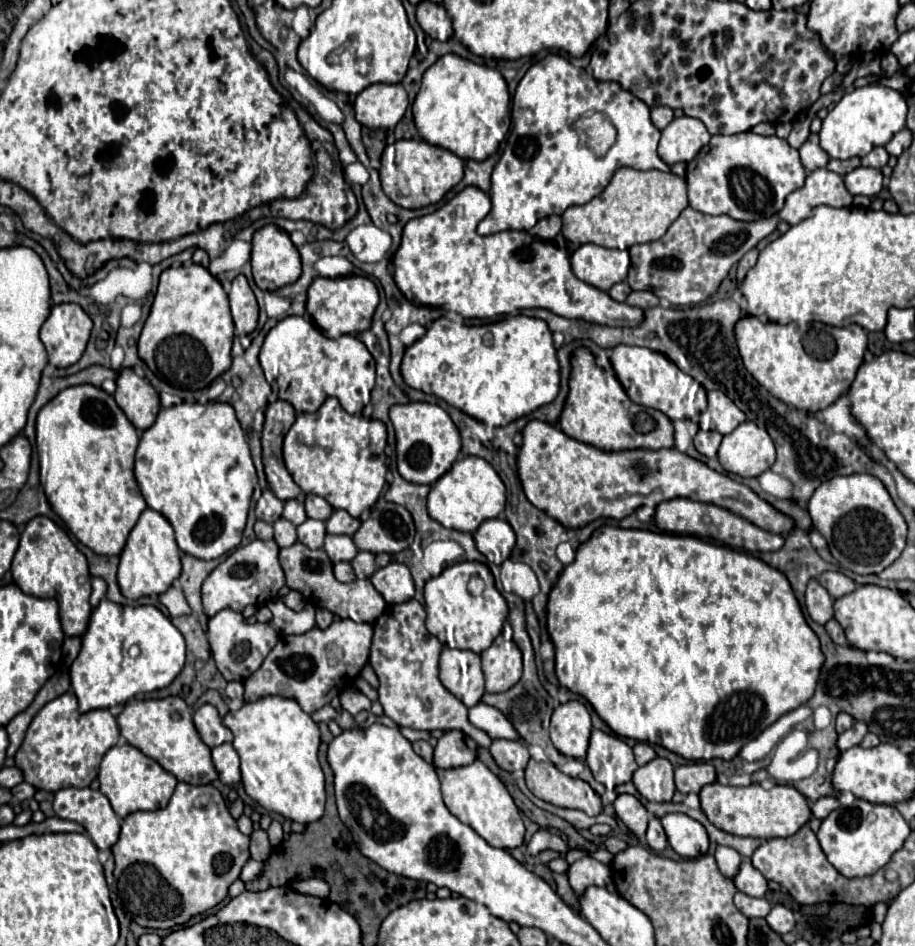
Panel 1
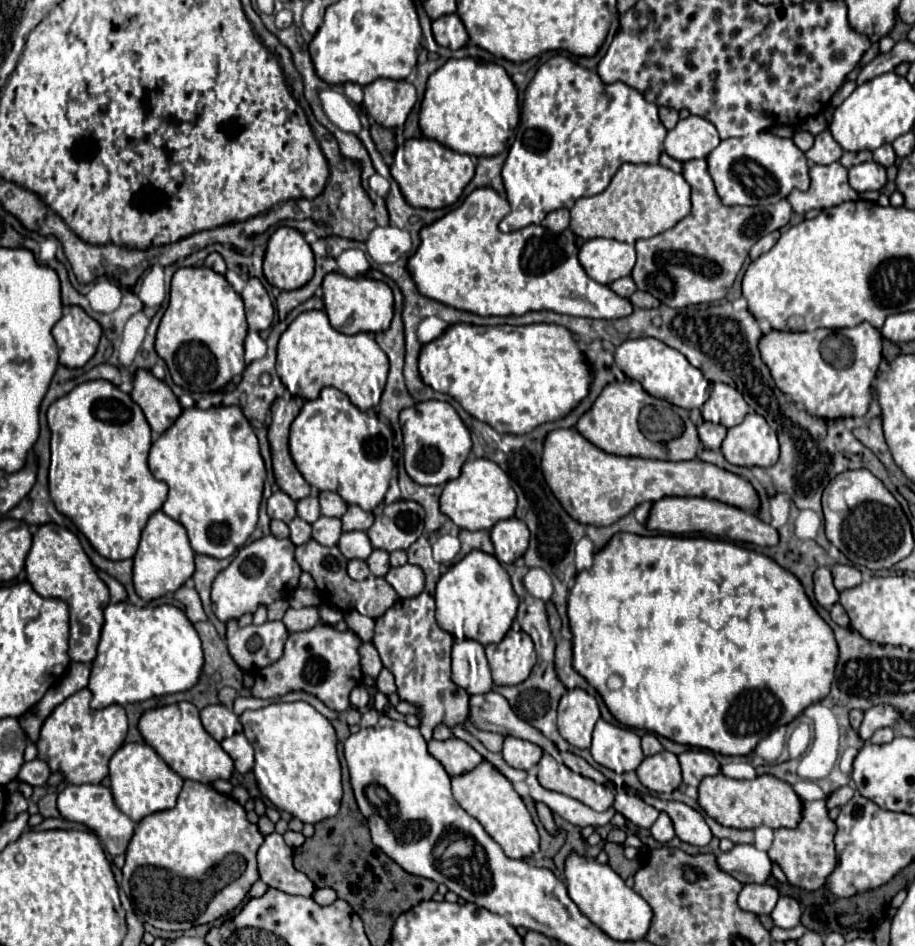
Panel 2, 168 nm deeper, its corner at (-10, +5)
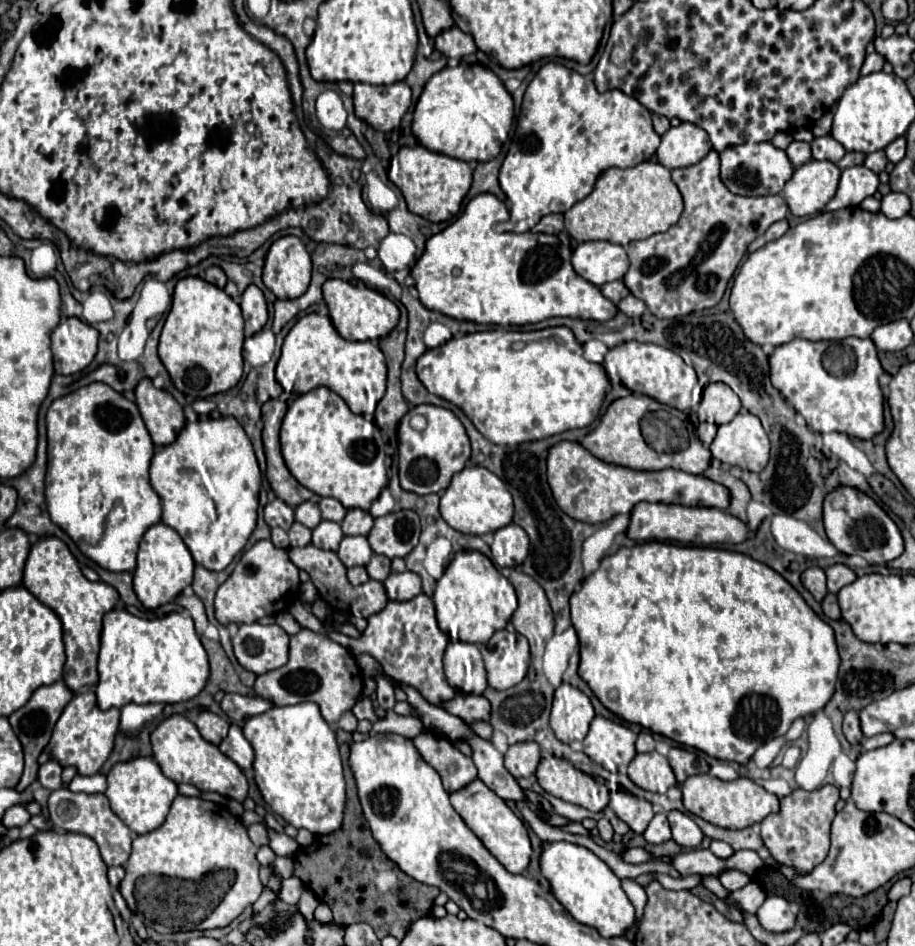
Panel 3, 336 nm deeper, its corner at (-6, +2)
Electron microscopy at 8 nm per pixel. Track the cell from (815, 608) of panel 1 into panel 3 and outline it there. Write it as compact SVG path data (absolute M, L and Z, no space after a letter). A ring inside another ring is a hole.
M810 567L802 573L802 585L812 593L812 597L820 603L824 599L824 595L828 593L826 589L826 575L824 569L820 567Z

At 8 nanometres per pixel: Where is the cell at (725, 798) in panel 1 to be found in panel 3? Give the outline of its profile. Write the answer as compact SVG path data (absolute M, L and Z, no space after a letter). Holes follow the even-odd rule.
M692 775L684 783L680 783L680 789L686 811L724 829L750 827L754 823L760 823L766 815L778 811L780 807L776 795L768 793L762 785L758 785L748 777L738 777L734 781L720 781L718 777L712 775Z

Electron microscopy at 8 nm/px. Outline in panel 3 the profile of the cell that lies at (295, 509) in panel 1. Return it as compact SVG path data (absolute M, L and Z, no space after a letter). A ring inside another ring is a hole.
M306 501L306 503L298 505L298 507L294 509L294 513L296 513L296 521L302 523L302 525L306 525L308 529L314 529L314 527L322 521L318 505L312 503L312 501Z

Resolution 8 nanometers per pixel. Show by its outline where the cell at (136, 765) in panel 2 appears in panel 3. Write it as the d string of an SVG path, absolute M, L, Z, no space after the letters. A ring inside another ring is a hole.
M138 757L128 763L116 763L112 767L104 795L108 797L112 811L128 825L128 829L136 835L142 835L158 829L164 823L170 805L178 795L178 787L160 771L158 763L152 757Z

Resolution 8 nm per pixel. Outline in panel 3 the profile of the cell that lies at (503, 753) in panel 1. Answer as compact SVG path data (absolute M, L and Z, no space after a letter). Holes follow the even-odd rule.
M534 741L516 743L504 755L504 765L516 779L532 777L538 763L540 763L540 747Z

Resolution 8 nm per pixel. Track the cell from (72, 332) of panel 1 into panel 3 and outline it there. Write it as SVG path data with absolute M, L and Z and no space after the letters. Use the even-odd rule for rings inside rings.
M78 317L60 319L52 331L54 369L60 375L72 375L86 369L98 349L98 331Z

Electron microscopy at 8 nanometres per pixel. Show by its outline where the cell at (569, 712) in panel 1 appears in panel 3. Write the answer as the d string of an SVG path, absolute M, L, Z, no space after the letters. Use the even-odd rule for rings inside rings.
M562 683L554 691L554 703L550 713L550 727L564 743L582 741L588 733L588 725L594 719L594 707L580 689Z

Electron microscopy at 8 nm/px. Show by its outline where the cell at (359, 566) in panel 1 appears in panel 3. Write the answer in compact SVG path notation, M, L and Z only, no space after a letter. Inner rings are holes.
M372 555L370 563L366 565L366 571L368 571L370 579L384 581L390 575L390 559L384 555Z

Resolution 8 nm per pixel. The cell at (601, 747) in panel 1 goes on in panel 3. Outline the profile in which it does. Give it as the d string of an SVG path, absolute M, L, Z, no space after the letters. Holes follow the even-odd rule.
M596 715L590 723L590 731L584 737L584 753L604 769L616 773L618 767L628 765L634 755L636 733L626 725Z

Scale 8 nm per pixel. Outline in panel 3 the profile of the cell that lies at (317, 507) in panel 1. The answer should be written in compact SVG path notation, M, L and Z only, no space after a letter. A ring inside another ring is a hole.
M322 497L318 505L322 511L322 519L336 521L336 523L342 523L342 519L346 517L346 511L348 511L338 499L332 499L332 497Z

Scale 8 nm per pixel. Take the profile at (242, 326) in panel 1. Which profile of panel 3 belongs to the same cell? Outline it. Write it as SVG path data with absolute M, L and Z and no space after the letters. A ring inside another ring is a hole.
M250 285L242 293L240 307L244 313L244 321L246 321L246 337L250 337L250 335L258 333L268 321L268 309L266 309L266 301L264 301L262 291L256 285Z

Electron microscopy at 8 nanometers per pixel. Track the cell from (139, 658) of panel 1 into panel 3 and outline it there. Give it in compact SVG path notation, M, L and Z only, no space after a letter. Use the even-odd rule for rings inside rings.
M114 609L104 615L102 629L102 647L98 657L98 675L100 681L96 685L96 697L100 709L124 707L126 703L182 703L196 697L210 675L210 663L206 649L194 631L194 621L190 613L184 609L180 613L170 613L164 619L140 619L128 611Z

